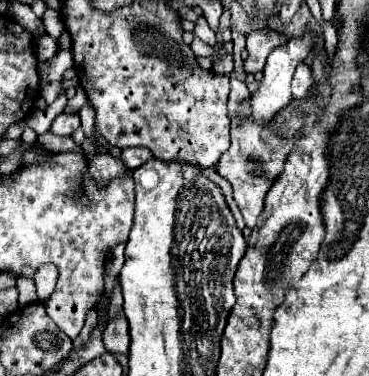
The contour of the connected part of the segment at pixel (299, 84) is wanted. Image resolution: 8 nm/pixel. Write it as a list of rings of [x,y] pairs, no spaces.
[[[303,61],[297,65],[295,69],[295,75],[293,75],[293,83],[291,83],[291,89],[293,89],[293,99],[301,101],[309,89],[313,85],[313,79],[311,79],[311,73],[309,73],[309,65]]]

